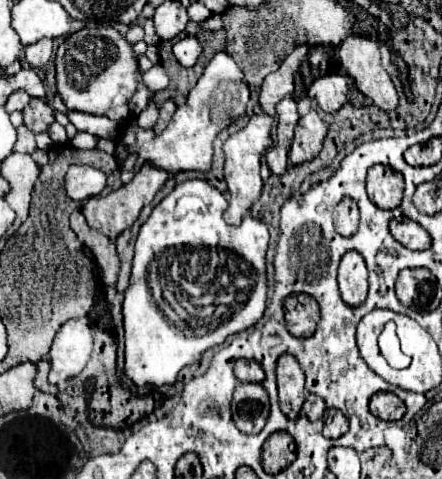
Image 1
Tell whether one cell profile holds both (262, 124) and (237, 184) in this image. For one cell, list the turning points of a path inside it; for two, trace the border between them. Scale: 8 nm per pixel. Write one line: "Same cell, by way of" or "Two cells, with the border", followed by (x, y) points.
Same cell, by way of (239, 152)

